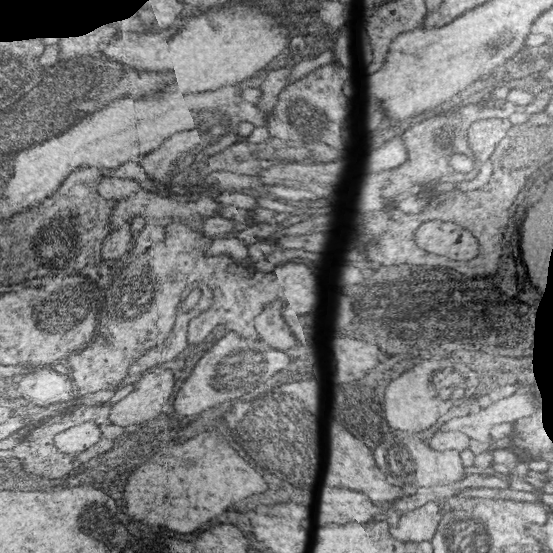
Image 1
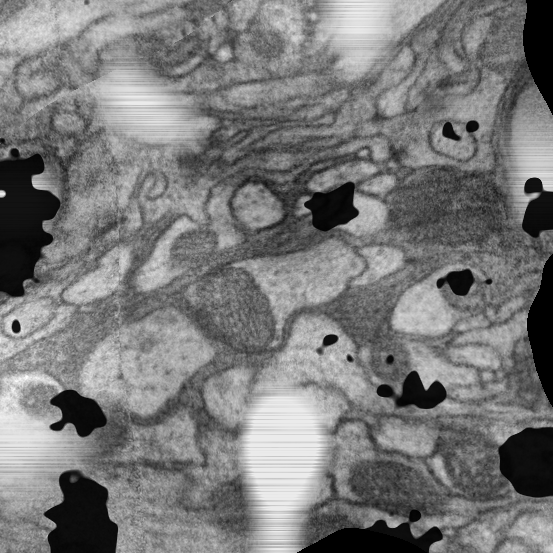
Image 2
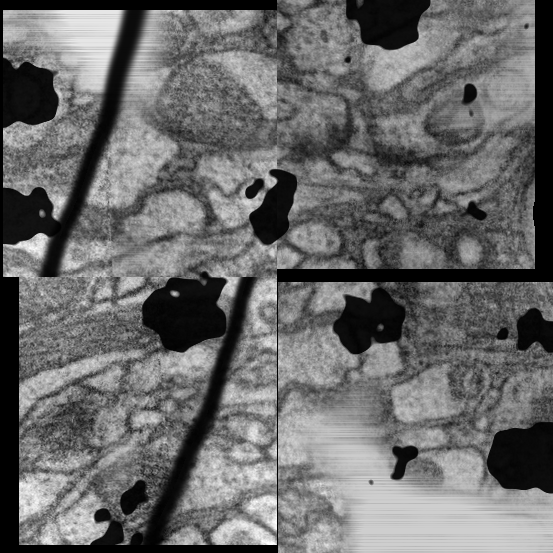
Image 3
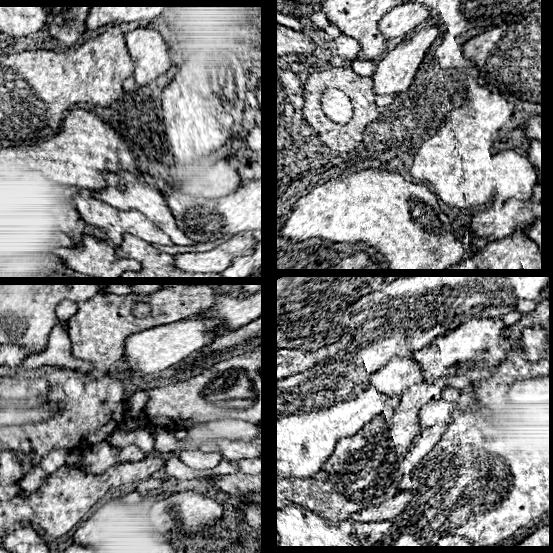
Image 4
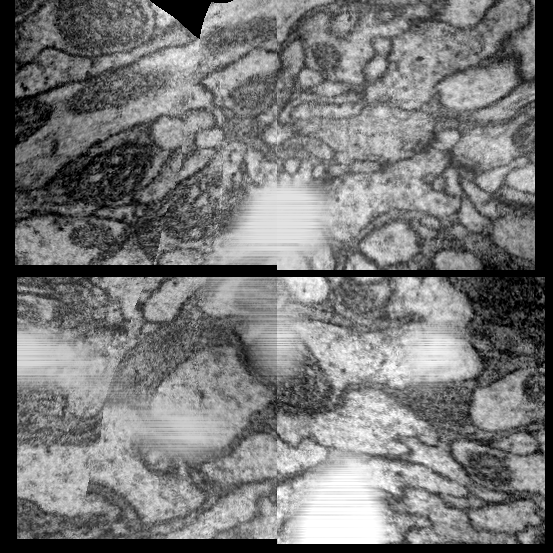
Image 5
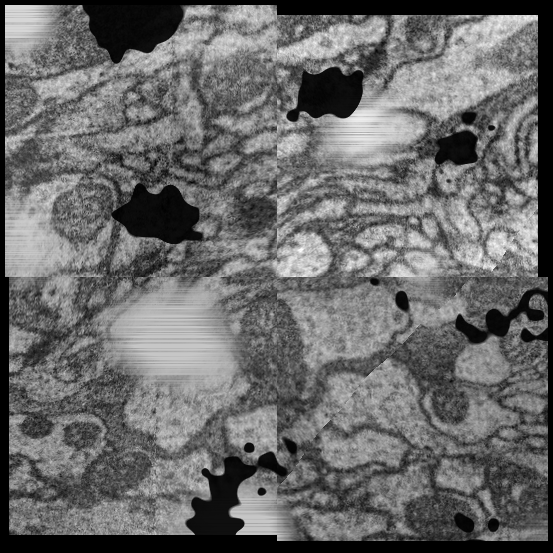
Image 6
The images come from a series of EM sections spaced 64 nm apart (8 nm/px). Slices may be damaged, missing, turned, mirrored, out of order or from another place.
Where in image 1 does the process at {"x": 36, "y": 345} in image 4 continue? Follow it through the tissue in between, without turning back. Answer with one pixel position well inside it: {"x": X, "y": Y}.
{"x": 309, "y": 112}

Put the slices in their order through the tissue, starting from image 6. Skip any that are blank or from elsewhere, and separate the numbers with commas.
6, 2, 1, 5, 4, 3

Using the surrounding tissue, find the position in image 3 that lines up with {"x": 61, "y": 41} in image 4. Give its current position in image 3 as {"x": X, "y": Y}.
{"x": 276, "y": 43}

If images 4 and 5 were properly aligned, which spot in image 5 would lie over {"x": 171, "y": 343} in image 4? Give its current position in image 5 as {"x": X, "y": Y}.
{"x": 495, "y": 79}

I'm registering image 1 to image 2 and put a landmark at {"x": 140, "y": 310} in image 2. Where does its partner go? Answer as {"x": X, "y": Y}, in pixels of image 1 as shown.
{"x": 185, "y": 432}

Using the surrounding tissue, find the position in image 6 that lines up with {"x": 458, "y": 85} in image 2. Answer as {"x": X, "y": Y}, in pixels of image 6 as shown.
{"x": 517, "y": 190}

